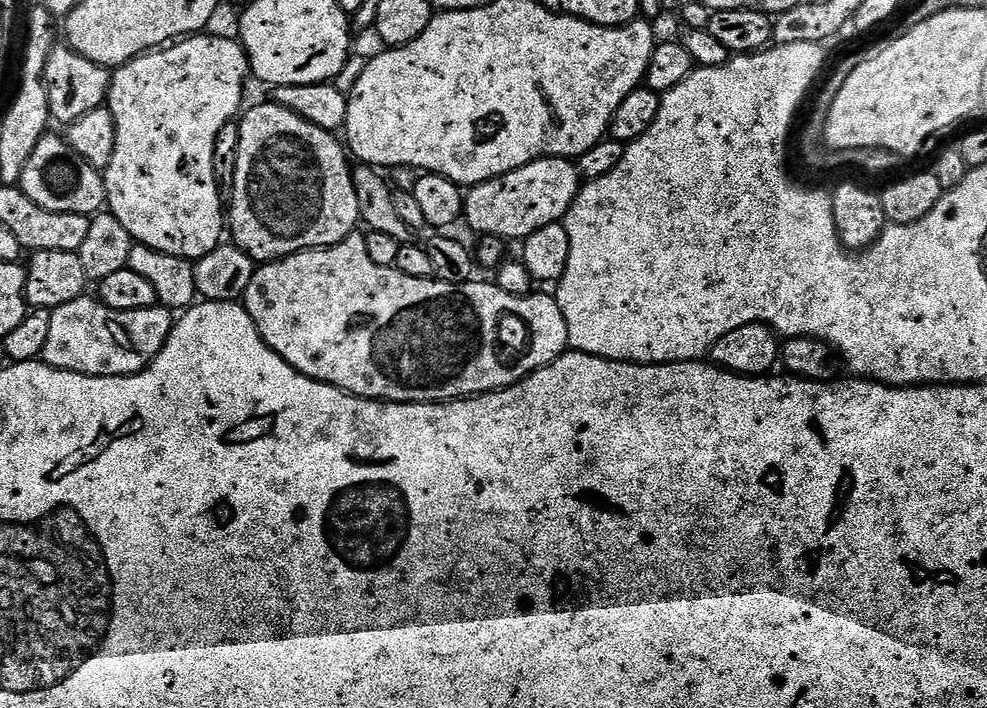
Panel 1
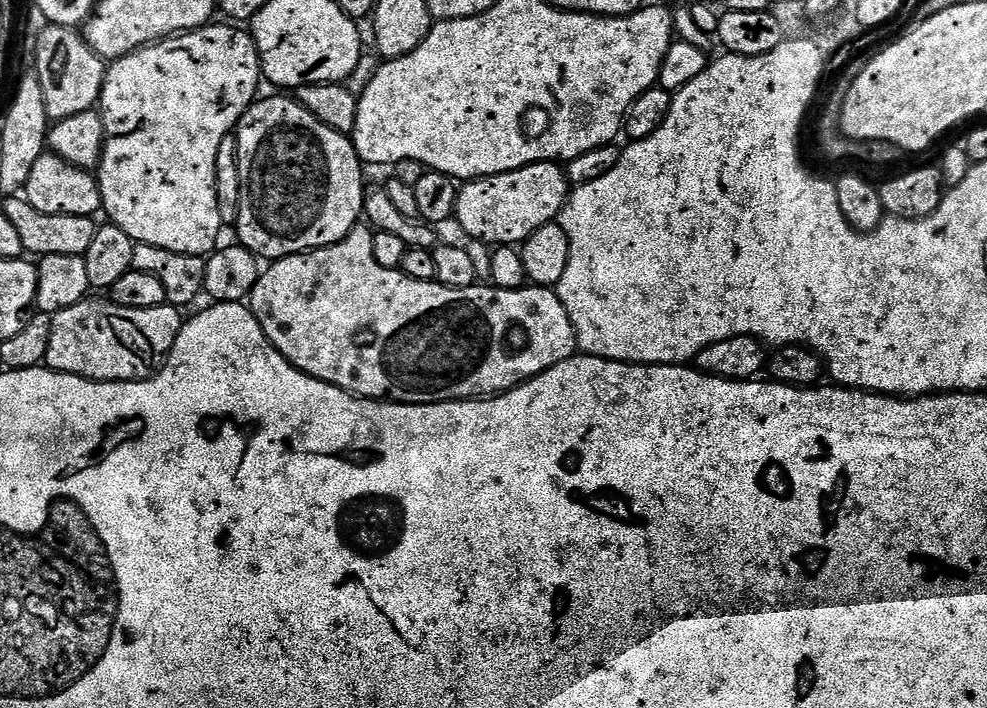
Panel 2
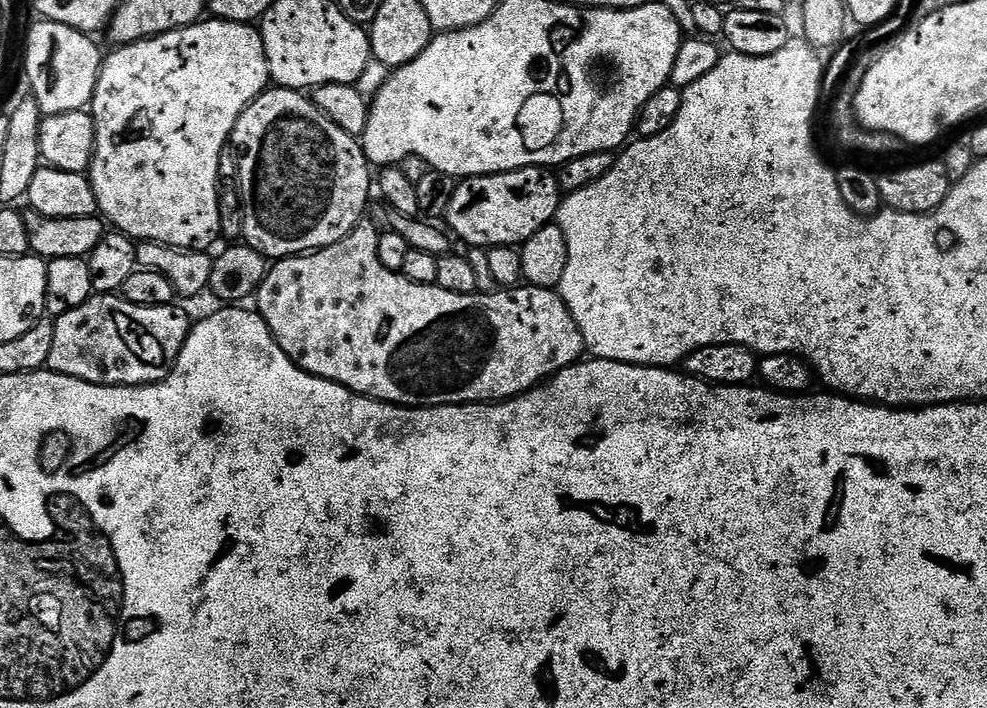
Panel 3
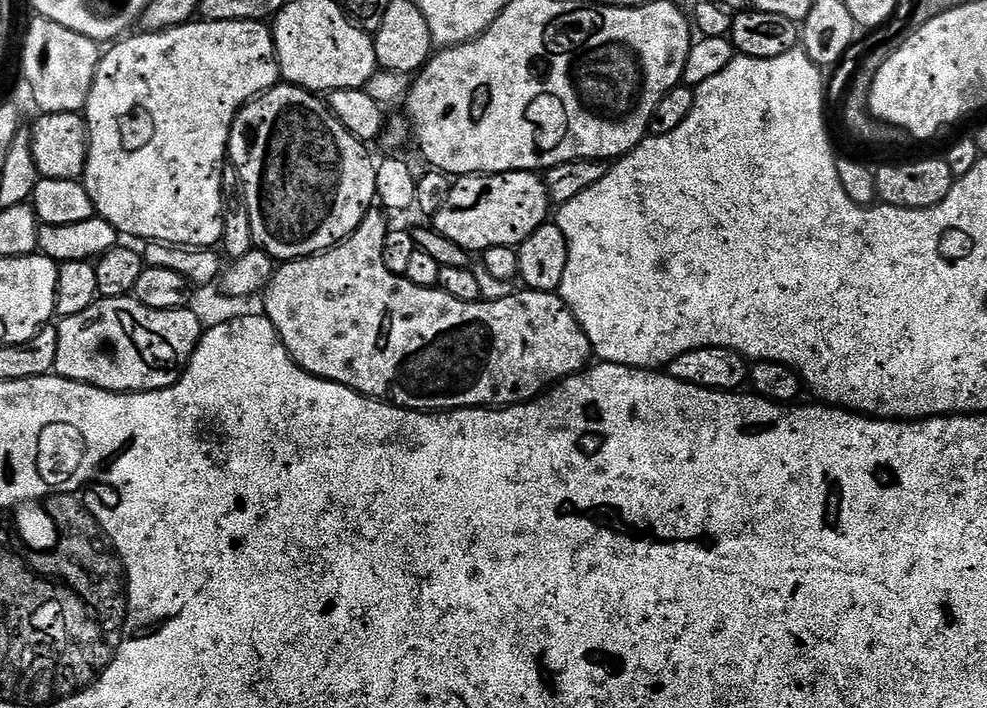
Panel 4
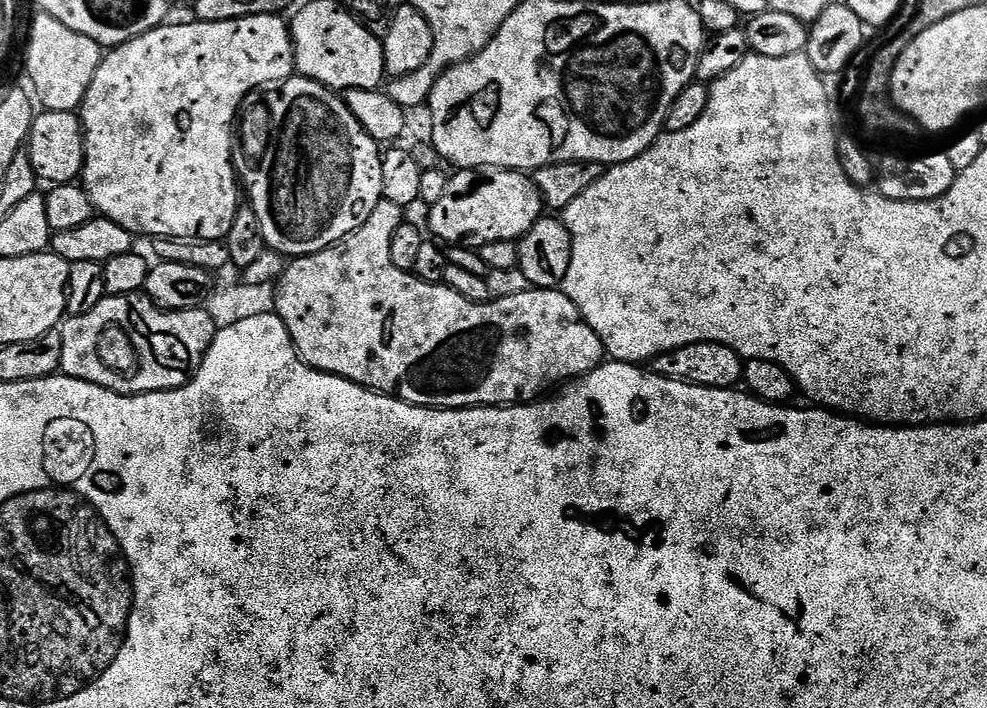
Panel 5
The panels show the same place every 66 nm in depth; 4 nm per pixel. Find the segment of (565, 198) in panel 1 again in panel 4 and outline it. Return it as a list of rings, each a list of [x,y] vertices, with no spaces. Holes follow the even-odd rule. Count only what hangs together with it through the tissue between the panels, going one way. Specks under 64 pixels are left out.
[[[497,172],[495,174],[477,174],[462,176],[452,180],[450,194],[446,194],[446,202],[431,217],[431,227],[438,235],[442,235],[462,247],[471,254],[483,254],[488,248],[508,247],[515,249],[534,230],[538,230],[549,219],[550,201],[543,179],[535,172]]]

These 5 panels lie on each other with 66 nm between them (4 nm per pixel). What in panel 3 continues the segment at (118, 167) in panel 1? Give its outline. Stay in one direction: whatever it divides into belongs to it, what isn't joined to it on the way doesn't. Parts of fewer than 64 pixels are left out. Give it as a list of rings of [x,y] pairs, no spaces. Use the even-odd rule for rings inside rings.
[[[208,18],[203,22],[190,24],[187,28],[177,28],[174,32],[163,32],[160,36],[135,40],[132,44],[117,47],[112,51],[116,52],[110,53],[109,56],[107,53],[103,57],[90,105],[90,111],[96,123],[96,149],[92,155],[90,181],[96,195],[99,215],[115,231],[123,232],[124,235],[132,237],[137,242],[153,240],[159,244],[168,244],[172,248],[211,249],[210,246],[215,242],[216,236],[221,235],[220,203],[218,202],[220,155],[224,148],[229,147],[232,132],[236,128],[240,115],[266,91],[270,84],[266,50],[260,37],[260,29],[252,24]]]

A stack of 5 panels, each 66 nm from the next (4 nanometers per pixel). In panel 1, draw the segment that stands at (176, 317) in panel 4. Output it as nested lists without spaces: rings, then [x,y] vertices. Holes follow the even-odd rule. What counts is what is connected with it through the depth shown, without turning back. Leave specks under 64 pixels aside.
[[[79,296],[74,302],[66,302],[66,306],[52,309],[43,363],[63,372],[77,372],[83,376],[134,376],[150,367],[172,333],[173,313],[159,306],[142,310],[110,310],[99,299],[92,297],[91,300],[90,296]]]

